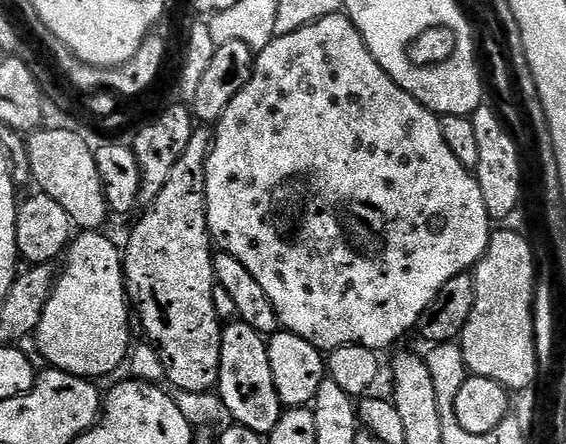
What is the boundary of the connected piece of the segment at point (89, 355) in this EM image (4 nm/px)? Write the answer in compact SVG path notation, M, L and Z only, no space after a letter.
M82 233L71 242L65 256L64 264L66 268L60 271L54 284L54 290L48 297L47 304L44 305L43 316L39 319L39 325L36 330L36 338L38 337L38 347L42 350L42 355L47 359L51 368L59 371L66 371L69 375L81 375L91 381L97 380L97 375L110 375L118 366L127 362L128 356L131 354L132 342L130 343L130 319L132 323L132 307L128 302L126 294L126 275L122 272L122 256L123 252L109 239L108 236L102 235L106 233Z

